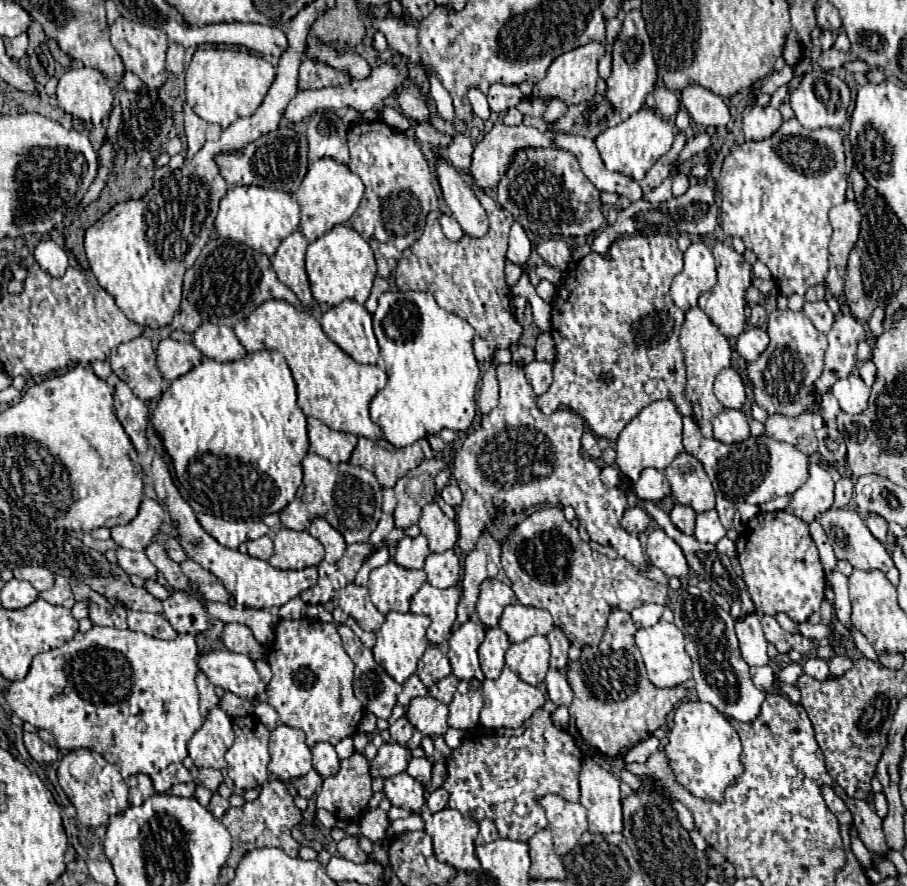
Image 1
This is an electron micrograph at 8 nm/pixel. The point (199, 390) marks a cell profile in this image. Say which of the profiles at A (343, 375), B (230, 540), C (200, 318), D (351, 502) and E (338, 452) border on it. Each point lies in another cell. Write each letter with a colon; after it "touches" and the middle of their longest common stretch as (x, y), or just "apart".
A: touches (290, 371)
B: touches (233, 520)
C: apart
D: touches (299, 485)
E: touches (307, 434)

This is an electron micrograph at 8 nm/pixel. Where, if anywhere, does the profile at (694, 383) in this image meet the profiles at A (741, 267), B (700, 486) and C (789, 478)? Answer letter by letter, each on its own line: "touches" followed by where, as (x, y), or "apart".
A: touches (712, 322)
B: apart
C: touches (699, 429)

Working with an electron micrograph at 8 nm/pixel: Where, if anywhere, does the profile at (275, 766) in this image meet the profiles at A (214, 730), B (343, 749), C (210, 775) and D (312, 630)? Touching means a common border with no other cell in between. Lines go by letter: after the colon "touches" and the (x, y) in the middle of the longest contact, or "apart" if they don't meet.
A: apart
B: apart
C: apart
D: touches (302, 731)

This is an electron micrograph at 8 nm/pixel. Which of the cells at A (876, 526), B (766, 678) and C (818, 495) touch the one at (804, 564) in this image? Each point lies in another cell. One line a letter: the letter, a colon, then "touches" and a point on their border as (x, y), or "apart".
A: apart
B: apart
C: touches (797, 515)

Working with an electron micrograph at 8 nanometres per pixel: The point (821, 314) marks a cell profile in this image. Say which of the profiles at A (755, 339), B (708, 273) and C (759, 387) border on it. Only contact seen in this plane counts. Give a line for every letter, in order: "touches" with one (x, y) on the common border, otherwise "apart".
A: apart
B: apart
C: touches (812, 323)

